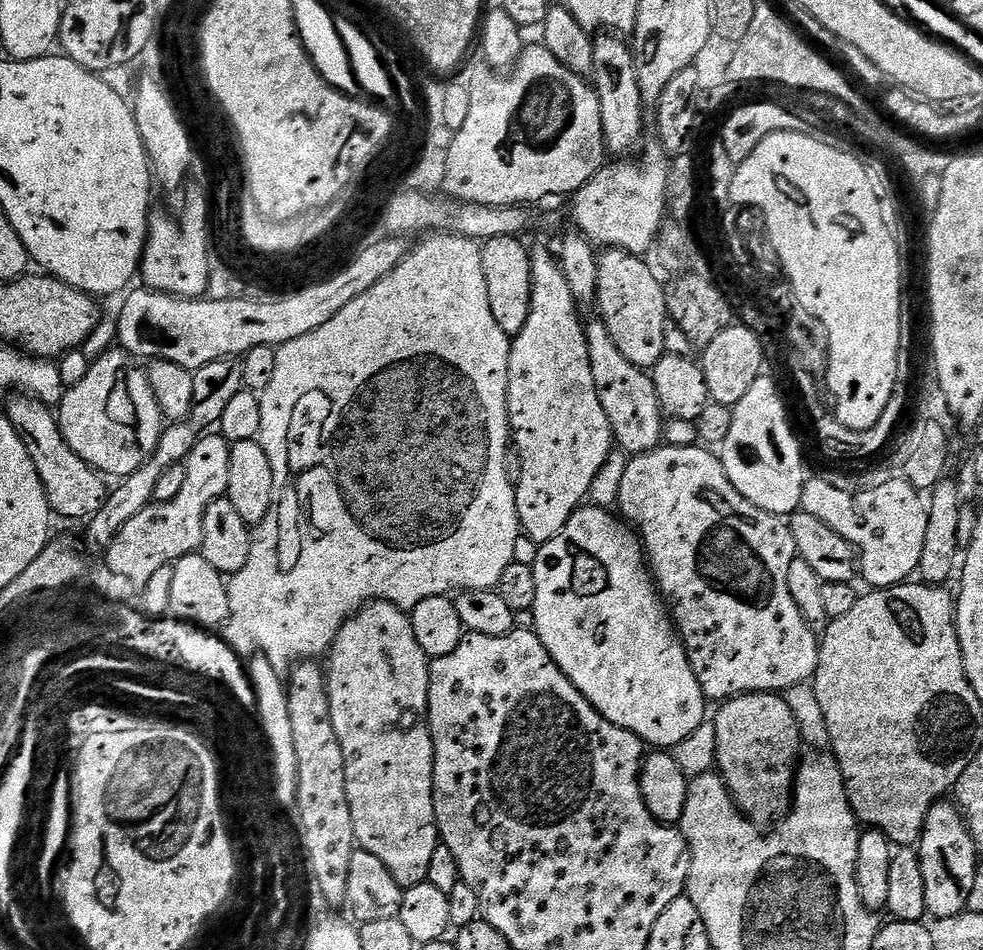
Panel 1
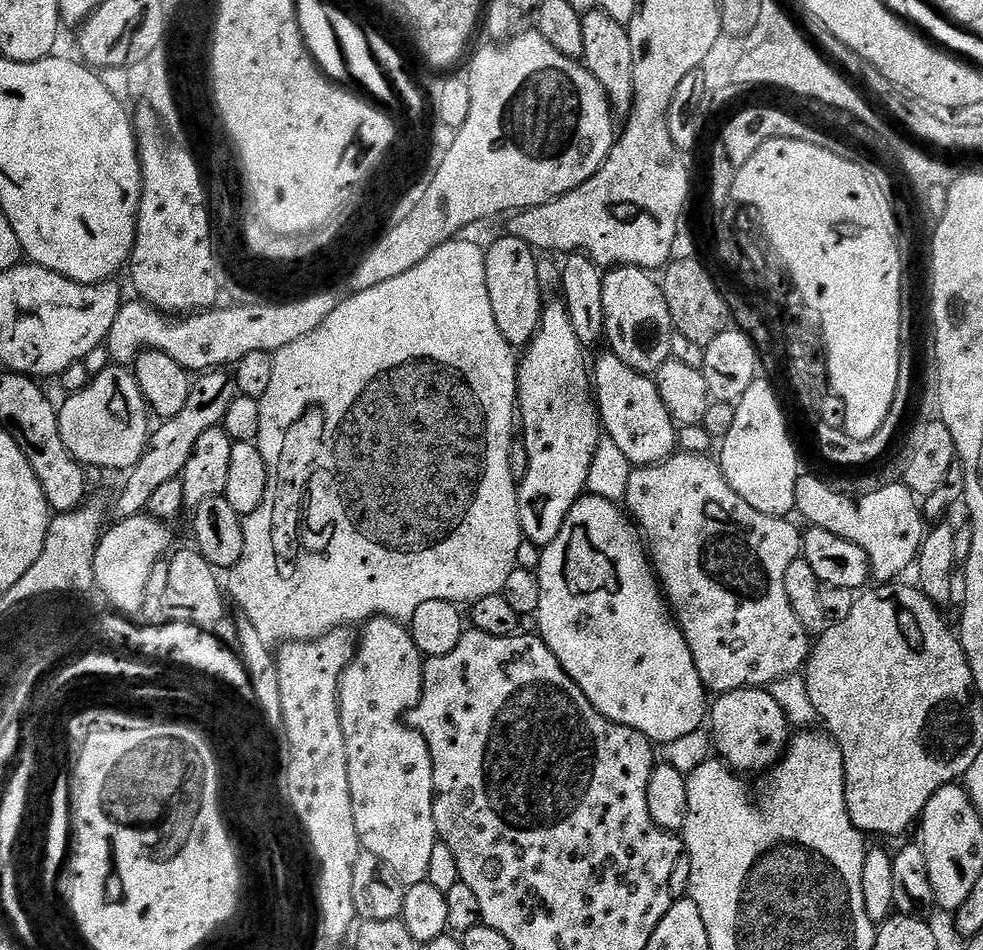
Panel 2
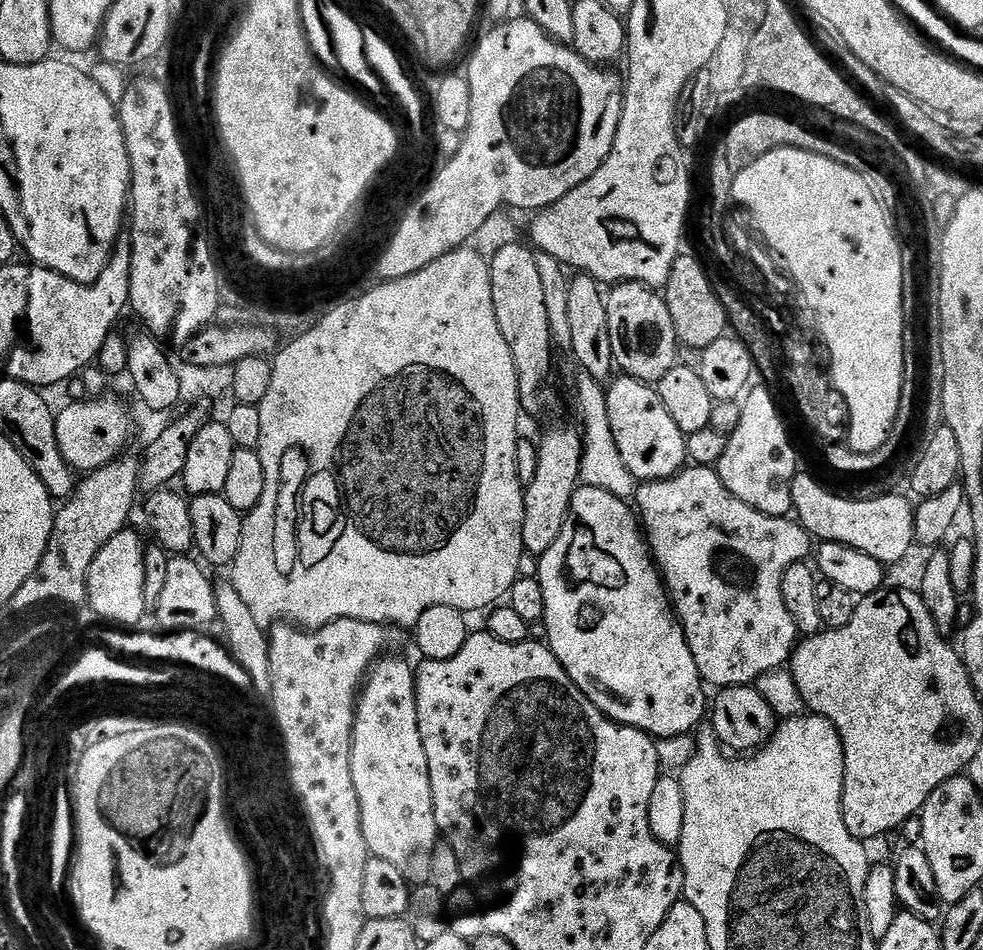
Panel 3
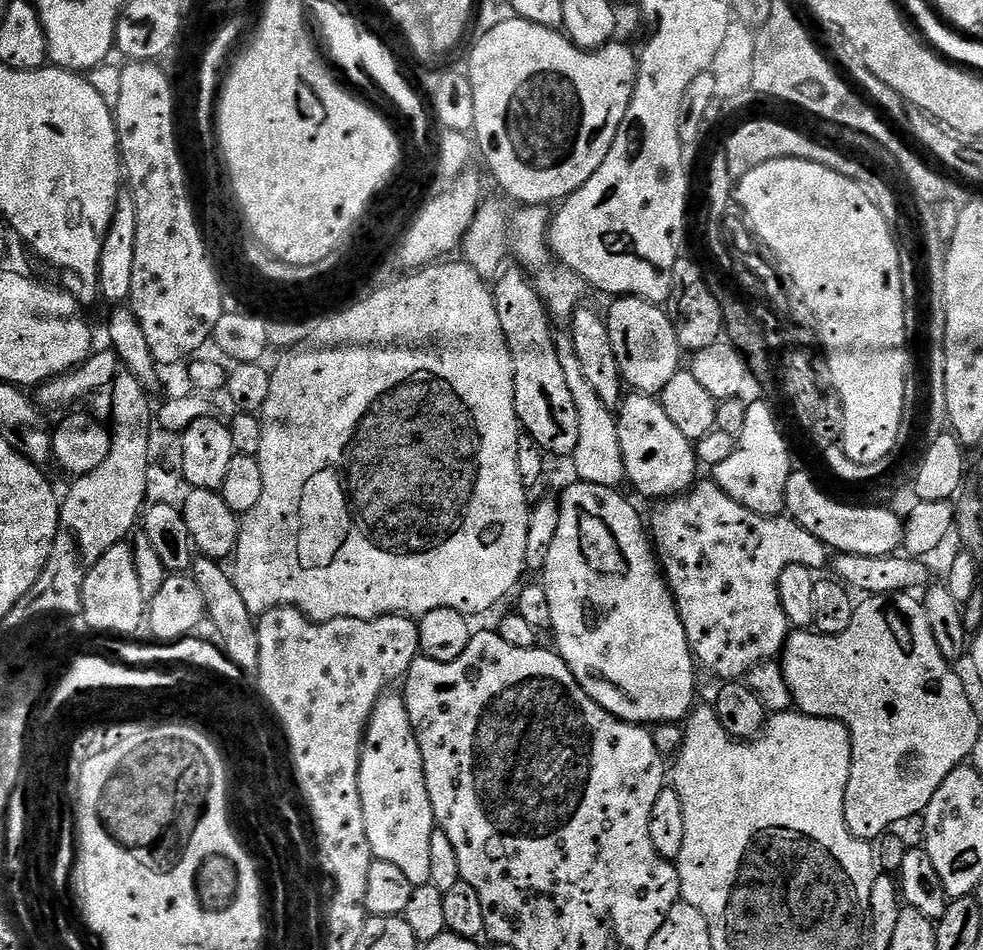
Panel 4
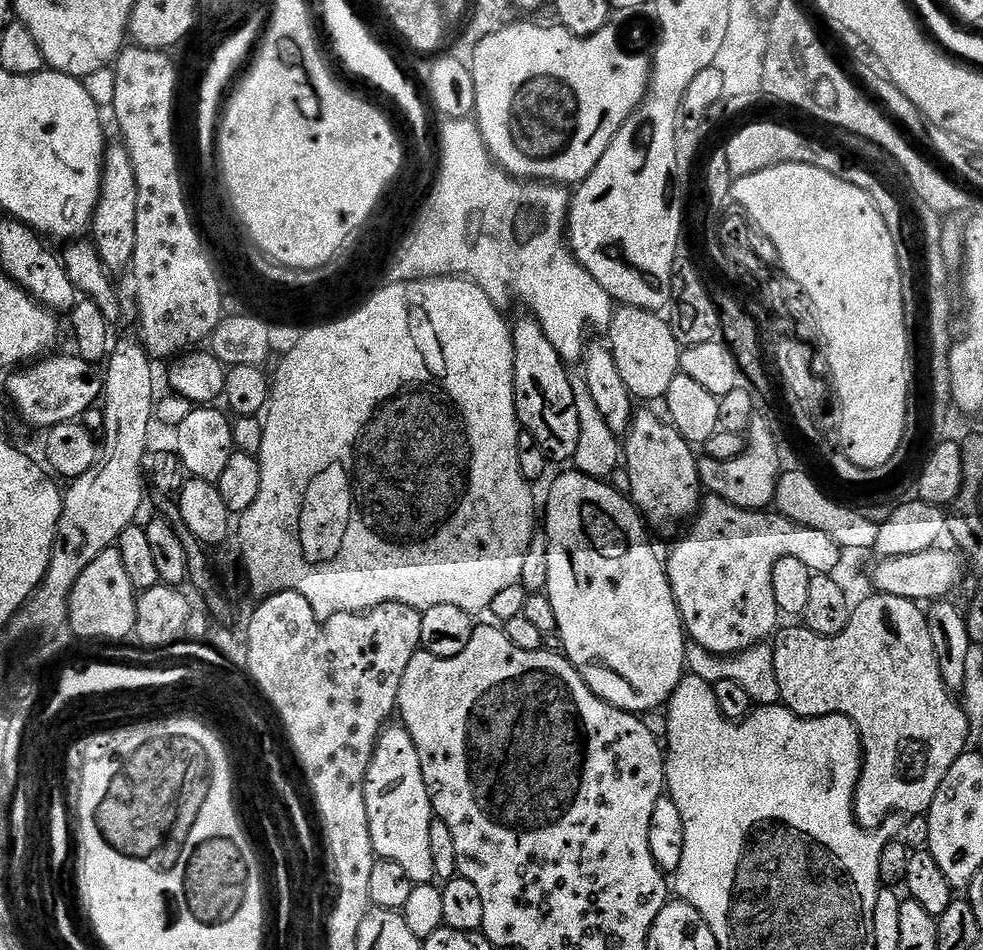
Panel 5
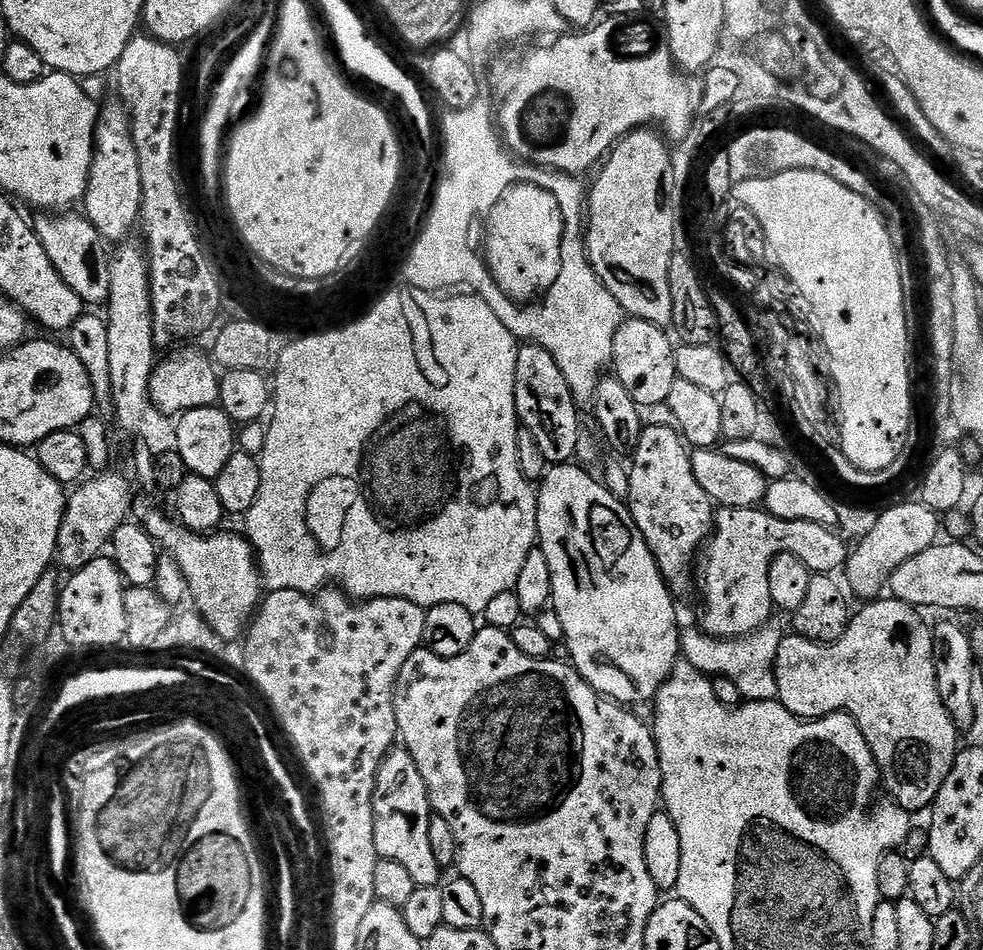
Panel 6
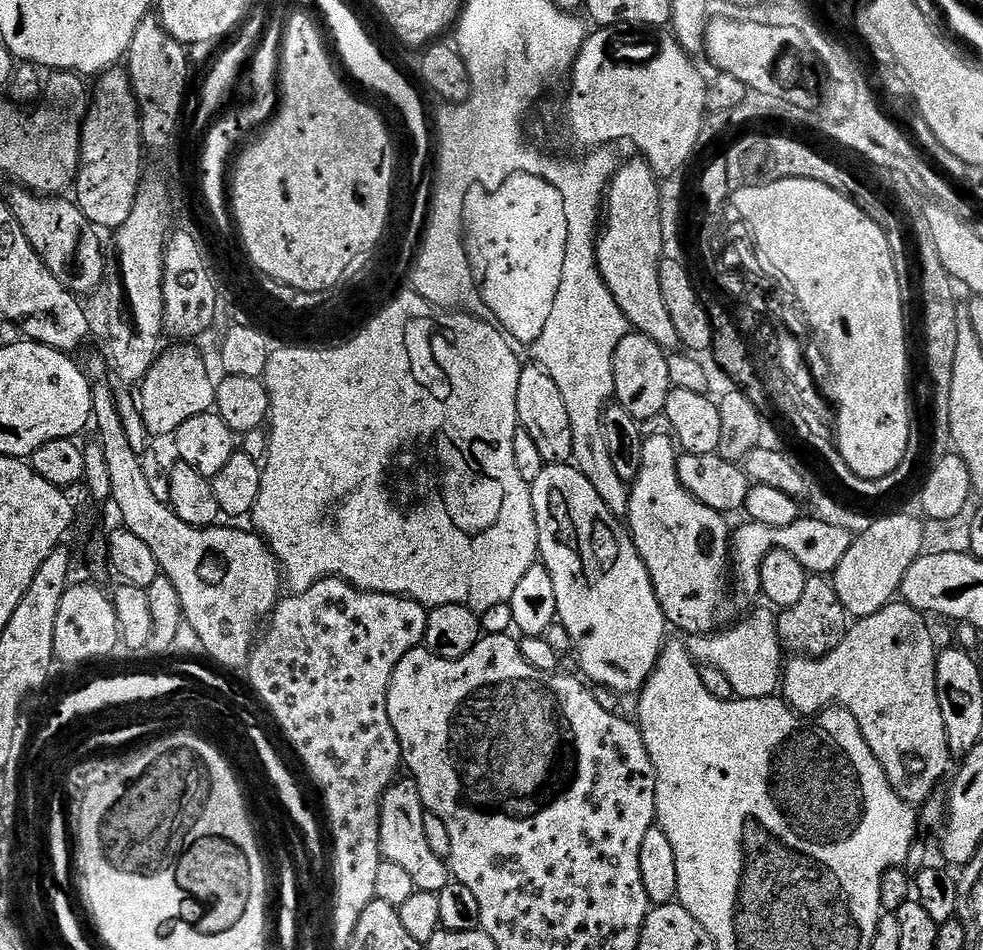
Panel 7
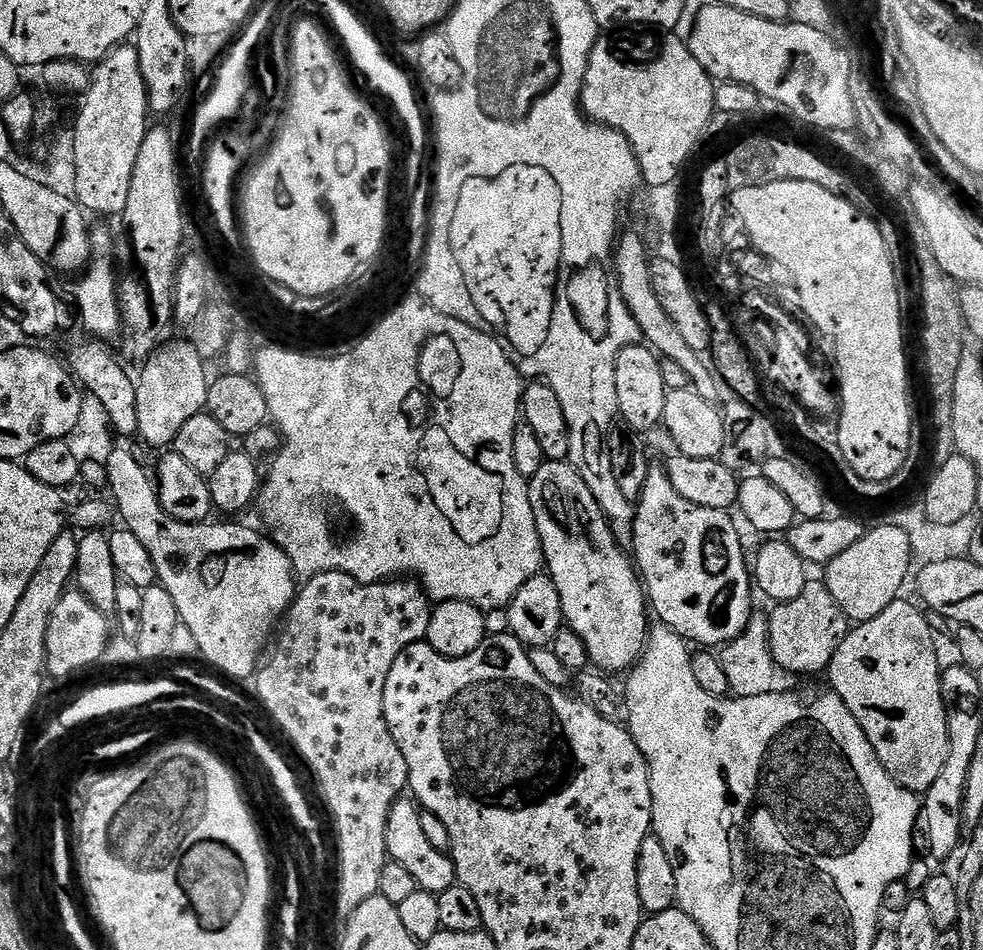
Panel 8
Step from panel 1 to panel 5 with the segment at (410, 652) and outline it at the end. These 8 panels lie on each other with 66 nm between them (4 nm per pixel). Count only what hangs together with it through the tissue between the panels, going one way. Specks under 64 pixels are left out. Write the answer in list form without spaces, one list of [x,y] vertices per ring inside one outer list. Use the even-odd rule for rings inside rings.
[[[391,727],[381,731],[366,770],[364,793],[366,814],[370,818],[370,838],[379,859],[398,862],[413,885],[430,884],[436,880],[434,858],[430,855],[430,826],[434,819],[430,794],[422,778],[418,752],[407,728]]]

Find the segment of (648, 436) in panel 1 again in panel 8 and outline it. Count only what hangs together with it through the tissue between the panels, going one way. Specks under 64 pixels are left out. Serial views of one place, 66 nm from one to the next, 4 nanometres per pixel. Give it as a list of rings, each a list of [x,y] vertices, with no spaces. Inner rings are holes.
[[[658,466],[650,468],[645,489],[634,507],[636,516],[630,552],[655,619],[667,628],[674,629],[683,640],[708,650],[716,650],[734,642],[746,630],[754,611],[754,581],[749,557],[744,557],[740,532],[735,522],[728,517],[729,513],[725,510],[710,510],[706,506],[694,506],[694,502],[682,498],[682,494],[670,486],[667,471]]]

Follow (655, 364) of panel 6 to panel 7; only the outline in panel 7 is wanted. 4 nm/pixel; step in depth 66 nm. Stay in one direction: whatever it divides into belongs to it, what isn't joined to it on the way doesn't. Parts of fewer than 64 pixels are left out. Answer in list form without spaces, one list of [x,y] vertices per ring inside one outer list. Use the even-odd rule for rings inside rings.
[[[632,330],[618,342],[612,359],[614,370],[614,400],[617,405],[625,408],[627,414],[639,422],[659,417],[666,406],[666,398],[672,393],[670,382],[669,353],[658,346],[650,338]]]

